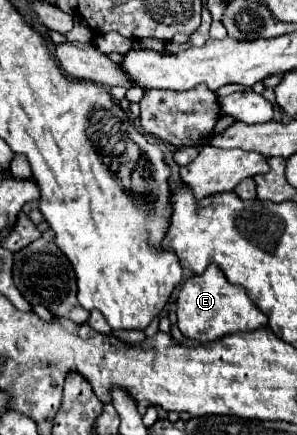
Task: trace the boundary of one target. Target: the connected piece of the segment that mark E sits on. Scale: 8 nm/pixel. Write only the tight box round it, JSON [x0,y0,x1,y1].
[176,263,267,343]

